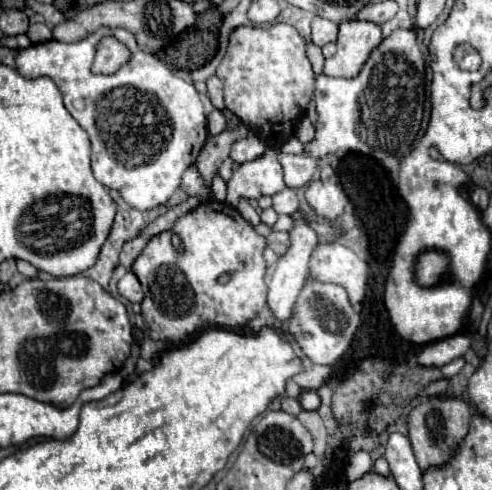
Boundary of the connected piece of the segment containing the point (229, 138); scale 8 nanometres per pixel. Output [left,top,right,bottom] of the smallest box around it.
[196,125,256,187]

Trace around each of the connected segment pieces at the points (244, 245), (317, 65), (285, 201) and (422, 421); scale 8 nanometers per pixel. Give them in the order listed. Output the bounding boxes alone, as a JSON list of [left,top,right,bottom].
[[132,201,268,343],[306,43,324,73],[272,187,298,215],[408,397,472,469]]

